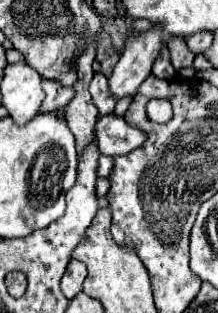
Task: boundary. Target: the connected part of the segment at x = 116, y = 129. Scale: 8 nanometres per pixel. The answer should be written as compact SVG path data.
M100 116L96 122L96 144L98 150L106 156L120 156L132 152L136 146L142 146L144 134L124 122L118 116Z

